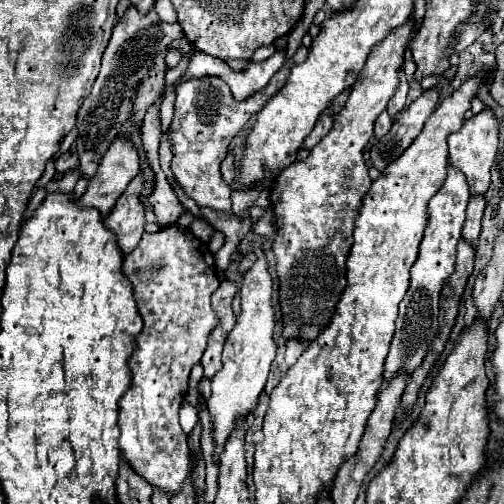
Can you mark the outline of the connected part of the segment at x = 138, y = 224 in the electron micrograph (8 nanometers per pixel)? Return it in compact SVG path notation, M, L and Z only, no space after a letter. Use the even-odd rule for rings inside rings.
M140 172L124 190L124 194L118 198L114 210L106 216L106 226L116 234L118 246L124 254L134 250L138 246L142 232L144 232L144 174Z

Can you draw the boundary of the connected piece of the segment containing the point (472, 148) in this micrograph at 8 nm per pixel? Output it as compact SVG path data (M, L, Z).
M486 108L484 112L466 120L464 126L448 138L448 146L450 146L448 164L458 168L466 176L472 196L484 196L490 188L490 168L494 164L496 148L498 148L498 122L494 114Z

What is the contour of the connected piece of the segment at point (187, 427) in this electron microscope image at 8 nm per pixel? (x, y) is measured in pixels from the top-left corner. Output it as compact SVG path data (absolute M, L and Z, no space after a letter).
M182 404L182 408L180 408L180 426L182 426L182 430L188 434L194 428L196 422L198 422L196 408L190 406L190 404Z

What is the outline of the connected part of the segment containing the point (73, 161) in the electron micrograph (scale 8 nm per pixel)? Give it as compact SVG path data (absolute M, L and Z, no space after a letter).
M66 152L66 154L62 154L62 156L54 162L54 166L56 166L56 172L64 174L64 172L68 172L70 168L76 168L76 166L78 166L78 154Z

